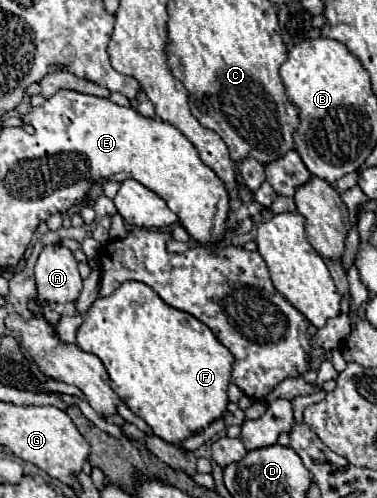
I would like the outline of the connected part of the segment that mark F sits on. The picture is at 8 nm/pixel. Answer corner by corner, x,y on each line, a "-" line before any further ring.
125,281
113,295
99,297
77,329
77,347
95,353
103,361
113,391
167,443
179,445
185,437
209,427
227,409
227,385
231,379
233,355
219,343
207,325
193,315
163,303
163,299
145,283

